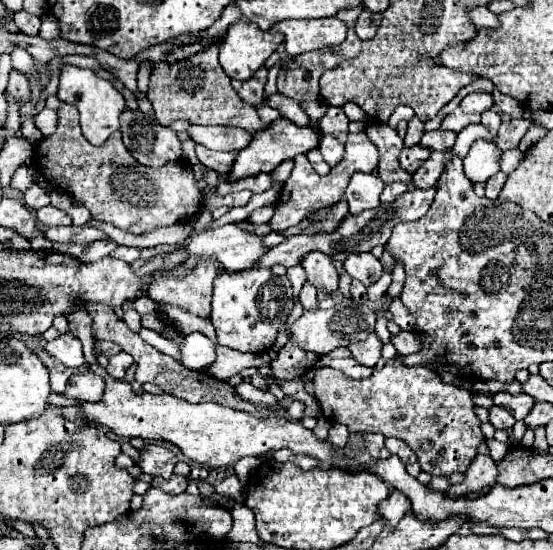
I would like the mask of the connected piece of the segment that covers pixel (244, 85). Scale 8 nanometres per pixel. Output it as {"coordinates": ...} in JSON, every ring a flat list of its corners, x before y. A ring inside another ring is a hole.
{"coordinates":[[259,68,255,72,255,76,247,82,239,82,239,80,235,82,233,80,231,84,233,84,233,88,237,90,237,94,241,96,243,102,257,106,257,104,263,102,263,88,267,84,267,68]]}

